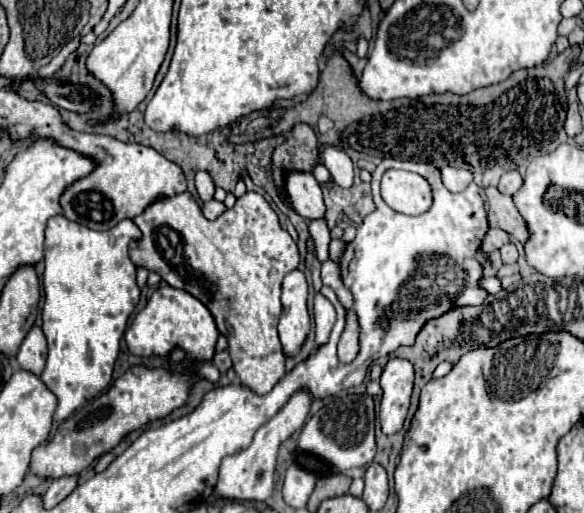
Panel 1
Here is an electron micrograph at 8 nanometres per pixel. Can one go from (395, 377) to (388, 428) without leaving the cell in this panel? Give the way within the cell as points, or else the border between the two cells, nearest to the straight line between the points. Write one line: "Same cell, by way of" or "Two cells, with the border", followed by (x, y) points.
Same cell, by way of (387, 406)

